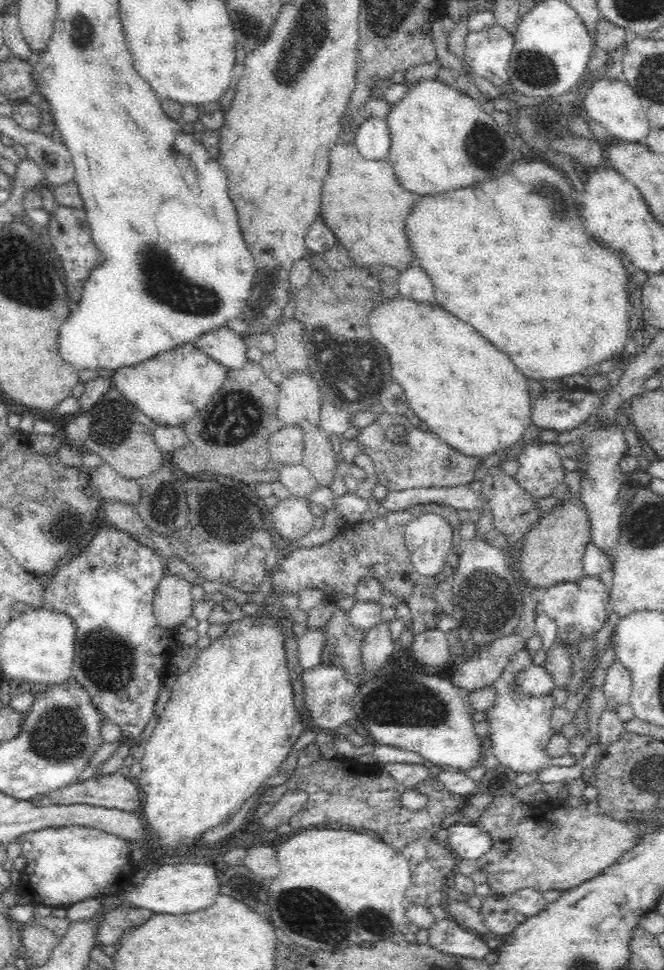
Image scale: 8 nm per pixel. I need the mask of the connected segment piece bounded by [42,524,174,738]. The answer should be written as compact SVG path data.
M98 524L98 528L92 532L92 540L84 544L84 548L78 550L76 554L72 554L68 559L58 564L52 572L50 580L46 582L46 588L43 588L42 608L46 608L46 610L60 610L60 612L68 614L70 620L74 622L74 628L76 628L76 636L74 638L75 655L71 668L72 679L82 686L85 692L89 694L94 706L102 714L106 714L108 719L118 726L121 736L124 738L136 738L136 736L141 736L144 728L146 728L146 725L150 722L154 698L156 698L156 692L158 692L160 682L162 682L162 676L158 676L158 674L160 674L160 670L162 670L162 672L166 670L166 666L168 666L168 654L166 654L166 652L168 652L168 646L174 642L170 630L158 625L156 617L153 615L152 608L152 597L157 582L165 571L165 558L158 553L155 548L146 545L146 543L142 543L140 538L136 537L136 535L130 535L127 532L118 530L113 525Z

